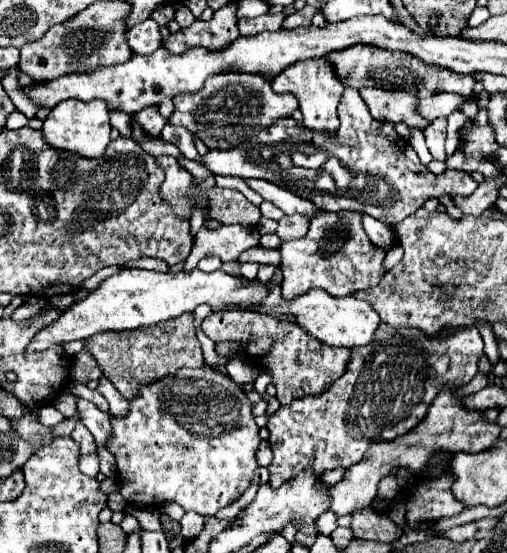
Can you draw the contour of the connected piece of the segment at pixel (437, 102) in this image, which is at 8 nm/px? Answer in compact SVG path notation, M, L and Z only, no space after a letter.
M443 92L443 94L435 94L435 96L431 96L431 98L421 100L421 102L419 102L419 112L421 112L421 114L427 114L427 118L435 120L435 118L449 116L451 112L461 110L463 104L475 102L477 98L479 98L477 94L465 98L465 96L461 96L461 94L447 94L447 92Z

